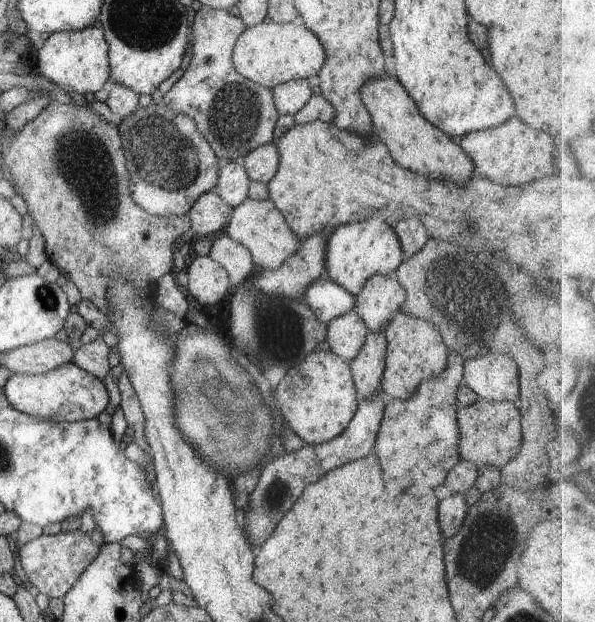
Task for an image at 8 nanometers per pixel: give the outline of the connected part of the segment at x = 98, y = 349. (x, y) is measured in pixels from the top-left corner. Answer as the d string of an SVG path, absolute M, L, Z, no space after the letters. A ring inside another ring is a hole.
M98 337L75 349L72 362L96 379L103 380L111 370L108 355L110 355L110 347L102 340L102 337Z

